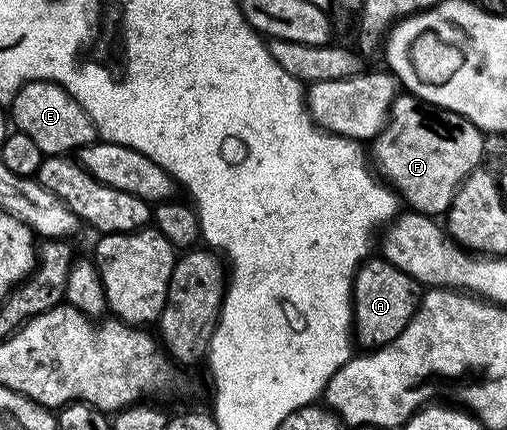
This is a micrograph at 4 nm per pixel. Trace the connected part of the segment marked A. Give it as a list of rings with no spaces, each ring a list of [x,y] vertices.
[[[367,259],[358,267],[354,277],[354,319],[352,322],[352,337],[362,344],[363,350],[380,349],[383,345],[392,343],[400,331],[410,322],[410,318],[418,311],[418,302],[422,300],[423,286],[418,284],[400,267],[385,259]]]

